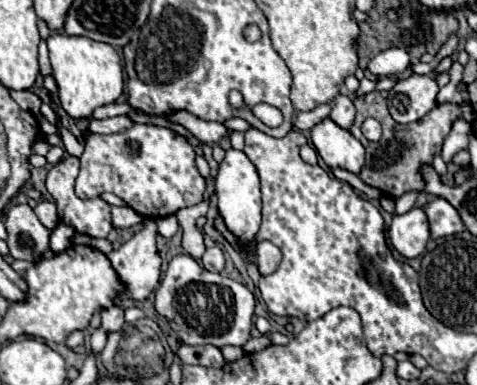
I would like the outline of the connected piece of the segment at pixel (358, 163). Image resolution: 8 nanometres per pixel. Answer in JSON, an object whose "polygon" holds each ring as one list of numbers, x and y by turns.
{"polygon":[[330,118,312,128,312,144,330,168,342,168,360,174,364,162,364,146,348,132,336,126]]}

